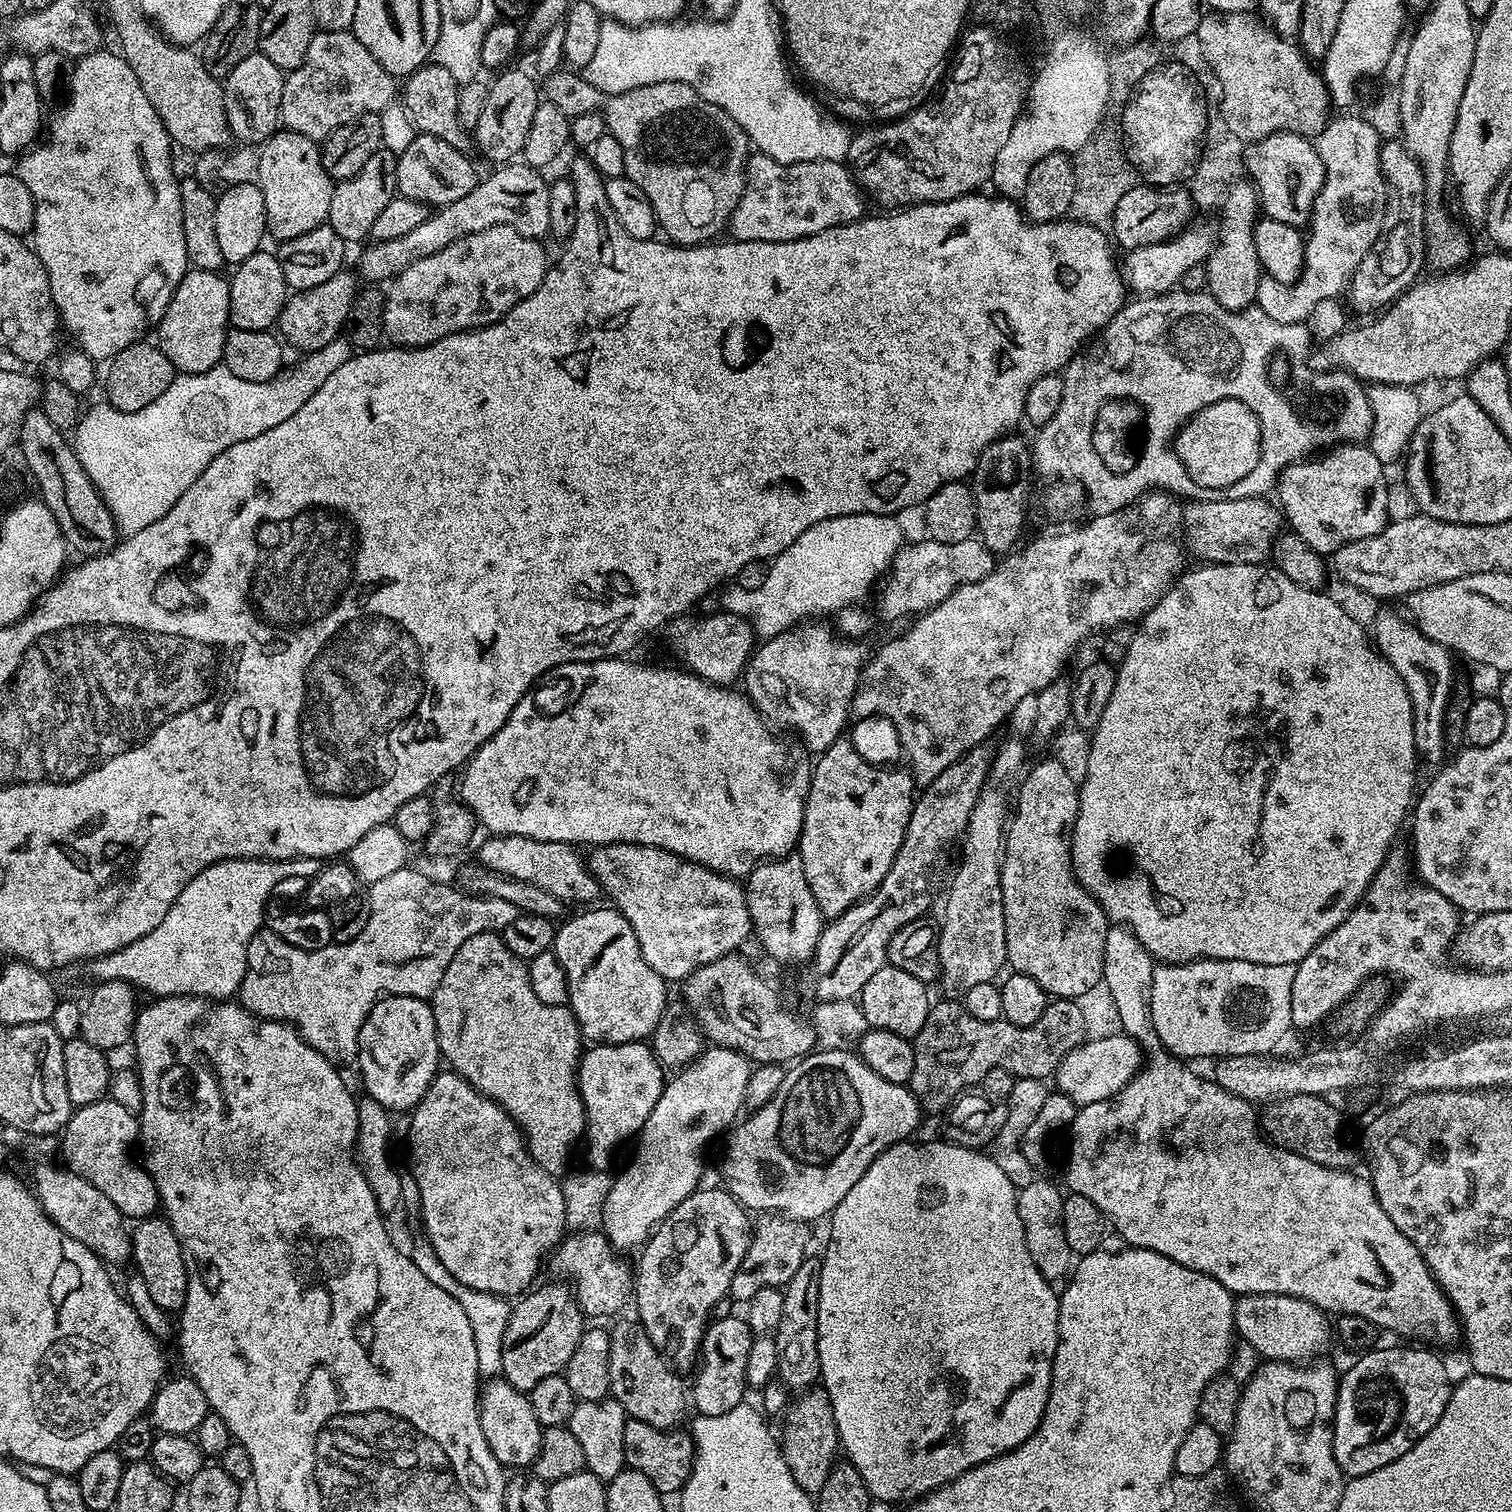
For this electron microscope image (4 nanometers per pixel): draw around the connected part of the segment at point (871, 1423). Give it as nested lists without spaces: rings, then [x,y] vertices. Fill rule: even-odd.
[[[944,1138],[932,1140],[929,1144],[912,1143],[891,1144],[886,1151],[878,1153],[872,1159],[870,1167],[862,1174],[862,1178],[858,1178],[858,1182],[854,1182],[850,1194],[846,1194],[846,1198],[842,1198],[840,1205],[832,1211],[830,1217],[832,1237],[829,1238],[828,1249],[825,1250],[824,1256],[822,1255],[820,1260],[821,1285],[818,1286],[817,1346],[818,1362],[820,1363],[819,1379],[822,1381],[822,1387],[828,1392],[830,1406],[834,1410],[836,1433],[840,1439],[839,1447],[842,1449],[843,1455],[844,1452],[848,1455],[845,1456],[847,1463],[853,1464],[858,1470],[858,1474],[862,1474],[862,1482],[866,1482],[868,1495],[873,1501],[885,1500],[888,1504],[902,1503],[901,1505],[905,1502],[919,1500],[927,1492],[935,1492],[943,1484],[948,1484],[954,1478],[958,1478],[966,1470],[1014,1450],[1022,1442],[1026,1442],[1026,1438],[1030,1438],[1030,1434],[1034,1434],[1034,1430],[1038,1430],[1038,1426],[1042,1422],[1042,1414],[1046,1410],[1046,1402],[1050,1398],[1052,1363],[1054,1362],[1056,1347],[1060,1341],[1058,1338],[1060,1297],[1057,1289],[1052,1289],[1055,1287],[1038,1270],[1038,1266],[1034,1266],[1034,1262],[1030,1258],[1030,1250],[1026,1250],[1022,1218],[1018,1218],[1018,1202],[1016,1201],[1018,1189],[1016,1185],[1010,1182],[1010,1178],[1006,1178],[1006,1174],[1002,1174],[1002,1170],[998,1170],[998,1166],[993,1162],[991,1155],[985,1154],[983,1151],[967,1148],[961,1144],[953,1144]]]

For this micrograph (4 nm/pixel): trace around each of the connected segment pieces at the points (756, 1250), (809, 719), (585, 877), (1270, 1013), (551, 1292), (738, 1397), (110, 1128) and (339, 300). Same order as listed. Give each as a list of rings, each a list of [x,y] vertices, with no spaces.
[[[769,1212],[759,1218],[761,1220],[757,1219],[752,1226],[752,1241],[746,1250],[746,1258],[742,1258],[732,1279],[730,1295],[736,1302],[754,1298],[754,1294],[758,1294],[758,1290],[763,1288],[783,1289],[808,1252],[809,1225],[805,1221],[795,1220],[794,1217],[779,1212]]]
[[[801,622],[787,632],[767,637],[753,651],[742,677],[744,695],[751,700],[765,721],[777,729],[789,728],[792,732],[804,732],[802,743],[812,754],[825,752],[833,742],[841,739],[843,732],[840,731],[844,723],[850,720],[852,695],[856,692],[860,674],[870,656],[869,649],[864,649],[859,639],[845,638],[831,627],[828,629],[826,625],[816,623],[820,622]]]
[[[489,835],[487,839],[480,844],[479,863],[502,877],[530,882],[534,886],[546,889],[550,894],[554,894],[554,898],[563,900],[569,905],[584,904],[580,906],[588,906],[595,901],[592,899],[596,895],[598,897],[601,895],[600,883],[589,870],[585,857],[579,856],[576,853],[579,851],[571,844],[542,842],[521,836]]]
[[[1189,960],[1187,964],[1161,963],[1154,970],[1152,1017],[1161,1045],[1177,1058],[1193,1062],[1199,1056],[1263,1056],[1292,1028],[1290,986],[1295,964],[1270,966],[1241,960]]]
[[[564,1282],[552,1283],[556,1284],[541,1283],[533,1287],[511,1305],[505,1337],[502,1338],[503,1379],[525,1394],[538,1386],[542,1378],[563,1373],[586,1329],[586,1317],[573,1289]]]
[[[733,1314],[730,1318],[713,1319],[705,1327],[700,1340],[696,1377],[690,1380],[690,1404],[702,1416],[726,1414],[734,1406],[745,1403],[746,1396],[746,1357],[750,1355],[754,1334],[743,1315]]]
[[[111,1098],[99,1100],[90,1106],[82,1106],[73,1111],[72,1117],[62,1131],[62,1138],[64,1138],[64,1156],[68,1159],[67,1167],[82,1178],[86,1178],[90,1186],[102,1190],[102,1194],[106,1194],[106,1198],[110,1198],[110,1202],[118,1206],[121,1216],[125,1218],[133,1216],[133,1221],[139,1222],[147,1216],[157,1215],[161,1207],[158,1190],[143,1167],[137,1161],[136,1164],[132,1161],[132,1147],[138,1144],[138,1120],[134,1113],[118,1106],[118,1102],[114,1102]]]
[[[341,270],[334,274],[334,278],[326,278],[322,286],[314,286],[301,292],[293,291],[289,295],[278,321],[278,329],[280,328],[281,332],[279,335],[285,345],[293,344],[300,354],[317,352],[322,350],[322,346],[337,340],[345,331],[348,315],[358,295],[357,273],[348,271]]]

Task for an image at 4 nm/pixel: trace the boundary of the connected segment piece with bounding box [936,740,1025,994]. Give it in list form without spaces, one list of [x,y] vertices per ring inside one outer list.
[[[1008,740],[1001,748],[995,749],[992,773],[980,792],[980,801],[970,814],[962,840],[964,861],[957,866],[952,885],[948,888],[948,897],[944,900],[944,925],[939,925],[936,942],[940,959],[939,979],[944,980],[945,986],[956,994],[963,994],[970,986],[995,981],[1001,975],[1000,967],[1003,969],[1008,959],[1000,861],[1006,835],[1006,817],[1010,812],[1008,783],[1021,775],[1025,767],[1023,764],[1024,748],[1018,741]]]

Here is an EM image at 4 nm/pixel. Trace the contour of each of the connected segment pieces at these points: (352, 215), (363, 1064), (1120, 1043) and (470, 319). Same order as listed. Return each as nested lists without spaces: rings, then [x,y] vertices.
[[[381,147],[367,160],[366,166],[354,174],[354,178],[346,178],[333,183],[330,194],[330,210],[326,221],[327,227],[338,234],[345,242],[369,239],[374,221],[382,214],[384,207],[397,195],[396,175],[398,174],[397,153]]]
[[[384,996],[377,1000],[366,1022],[362,1022],[358,1046],[363,1091],[393,1113],[415,1108],[442,1064],[431,1003],[413,996]]]
[[[1100,1036],[1097,1040],[1085,1039],[1056,1067],[1054,1073],[1055,1087],[1065,1092],[1078,1106],[1102,1102],[1114,1094],[1118,1094],[1130,1083],[1145,1063],[1146,1053],[1140,1043],[1130,1036]]]
[[[490,226],[490,230],[478,230],[478,234],[458,238],[458,242],[450,242],[446,250],[438,250],[438,254],[430,254],[430,258],[406,266],[406,270],[391,281],[392,289],[387,289],[384,298],[384,336],[392,339],[389,341],[396,346],[421,348],[455,332],[470,332],[498,322],[514,305],[534,294],[548,273],[550,259],[540,244],[543,243],[539,239],[518,234],[518,230],[510,226]]]

